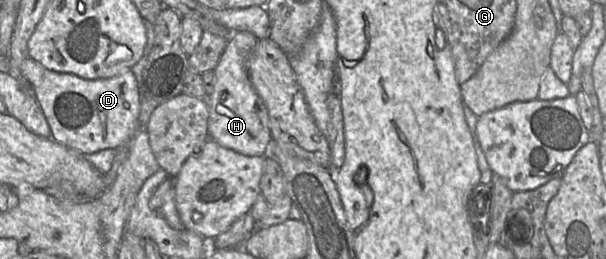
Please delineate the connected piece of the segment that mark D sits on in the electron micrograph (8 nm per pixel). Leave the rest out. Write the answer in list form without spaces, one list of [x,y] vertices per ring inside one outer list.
[[[27,57],[20,65],[22,77],[31,86],[51,131],[51,139],[82,154],[93,154],[104,149],[117,149],[134,136],[139,127],[140,89],[132,70],[110,78],[88,80],[71,73],[59,73],[45,68]]]

